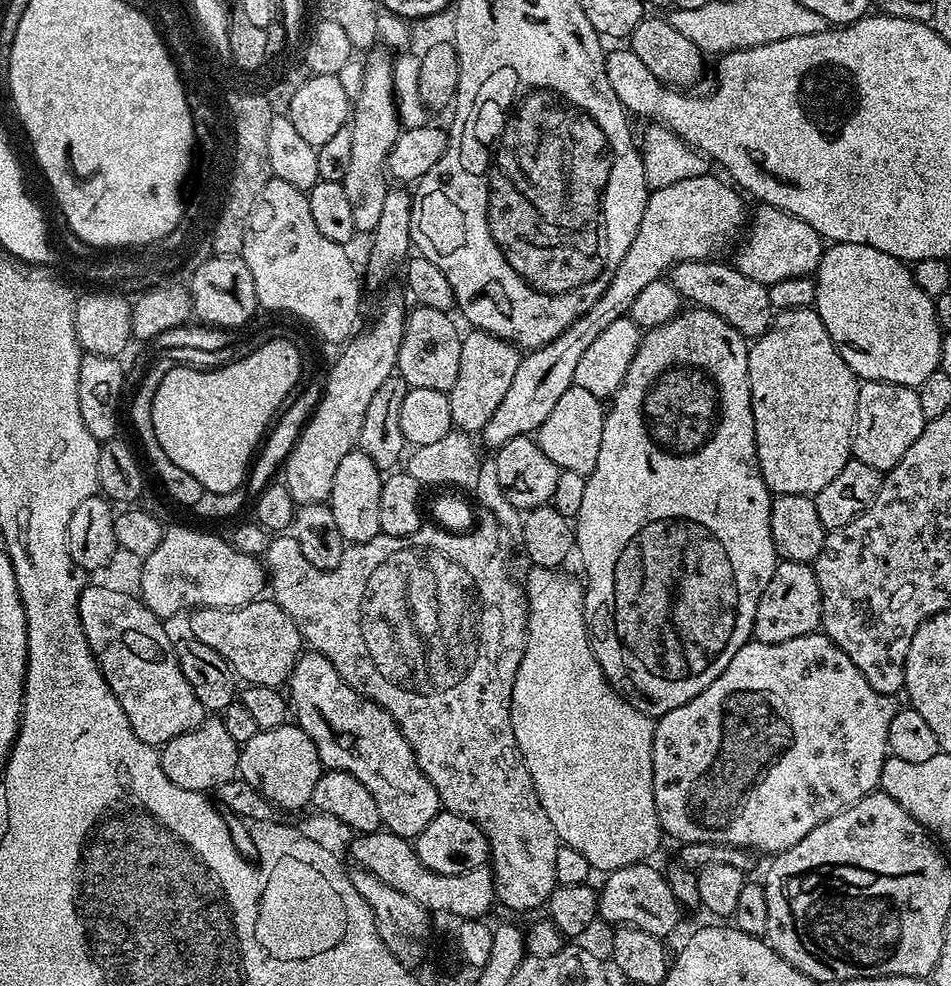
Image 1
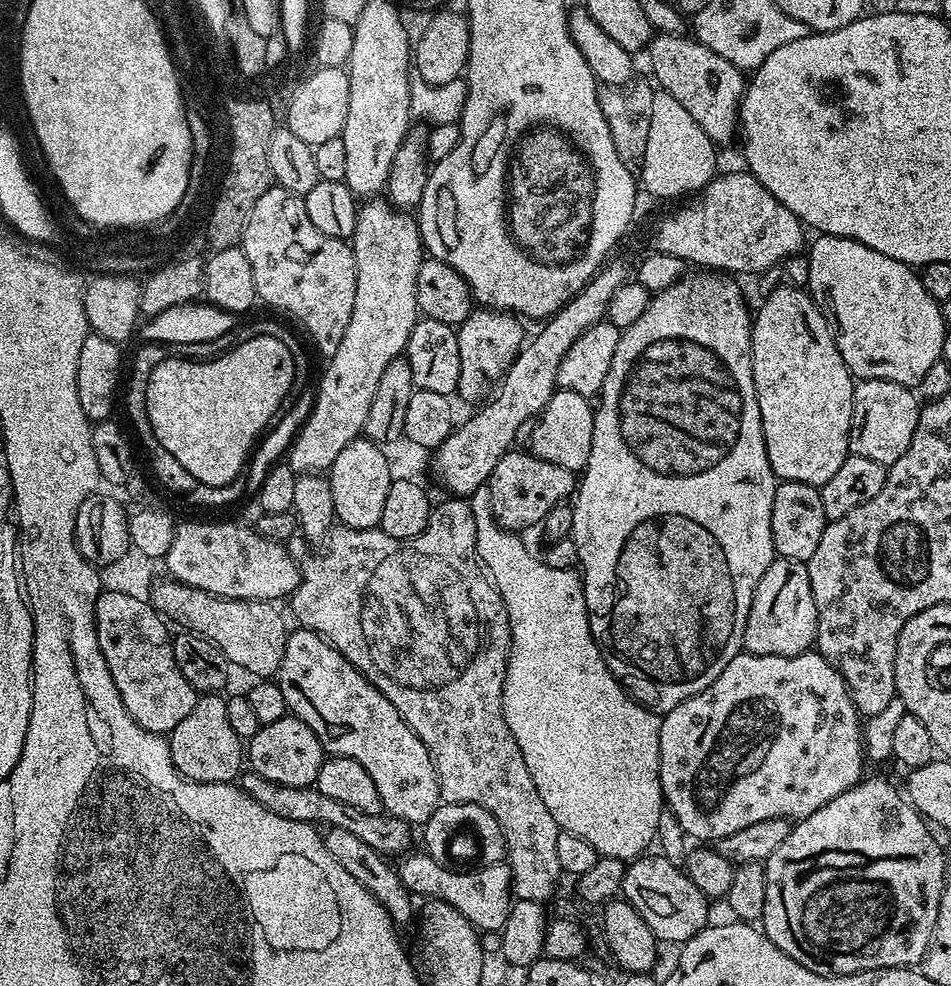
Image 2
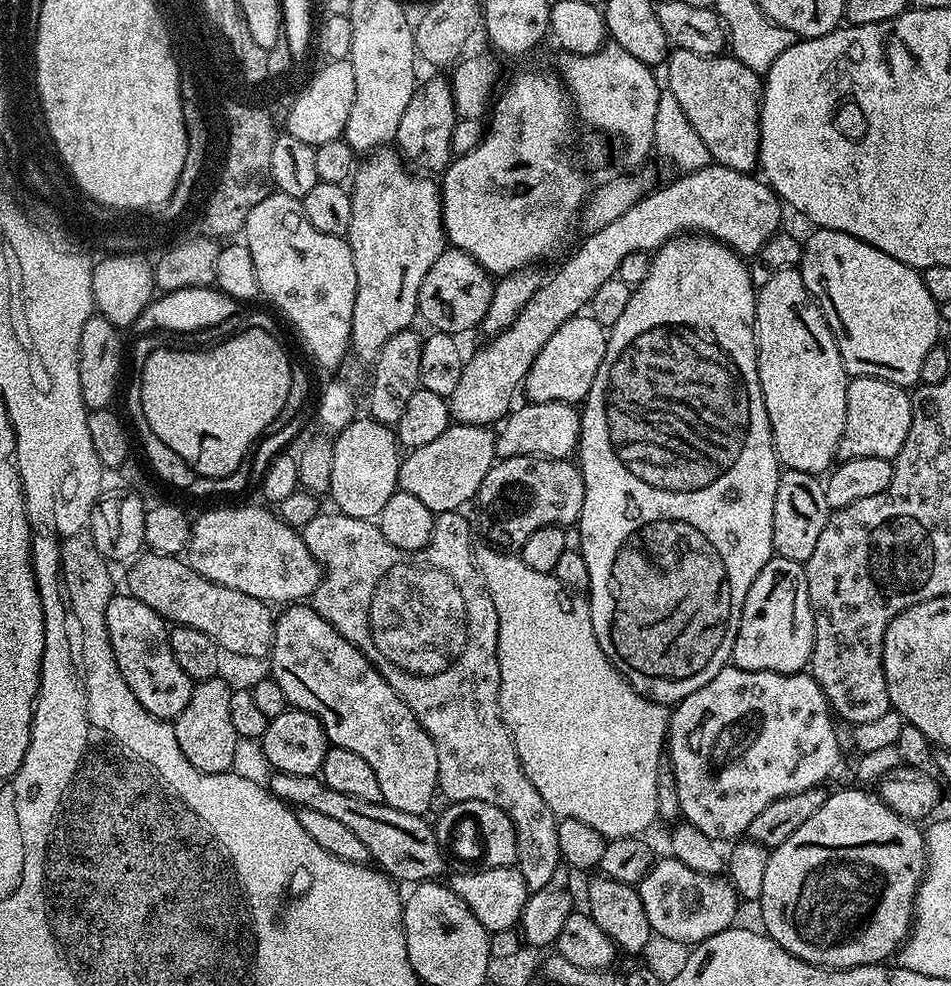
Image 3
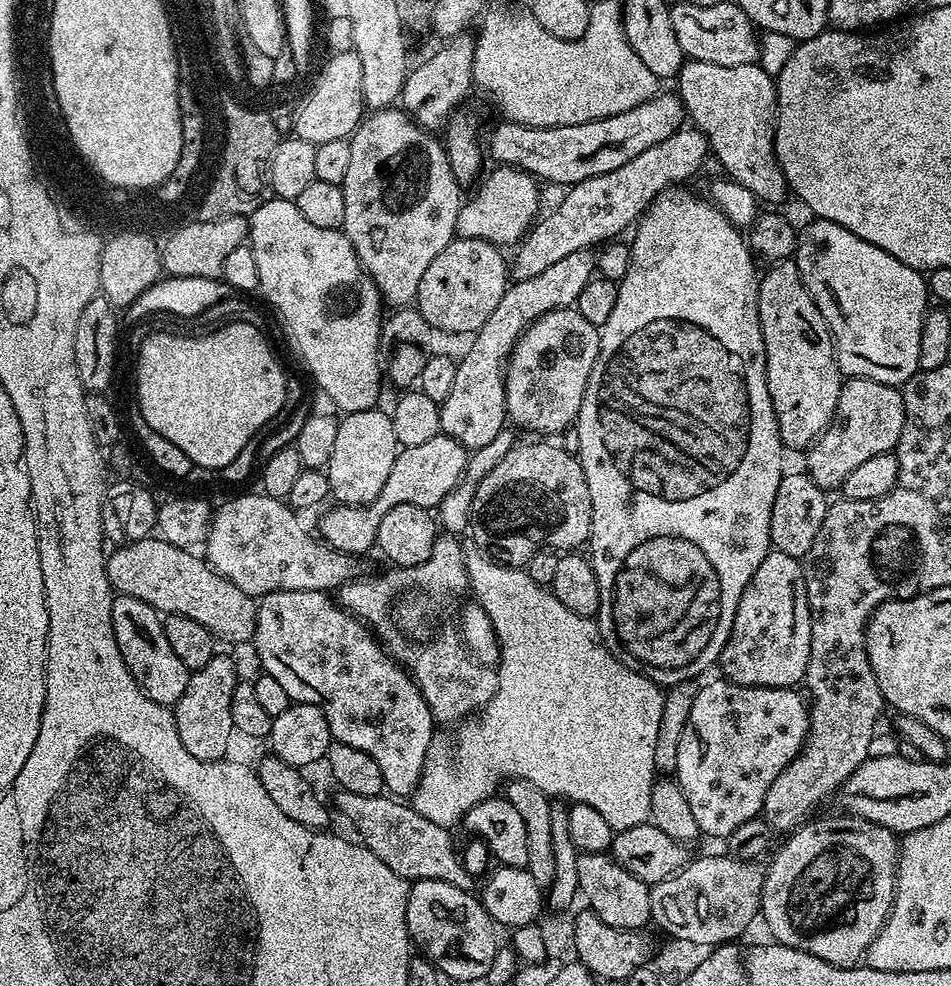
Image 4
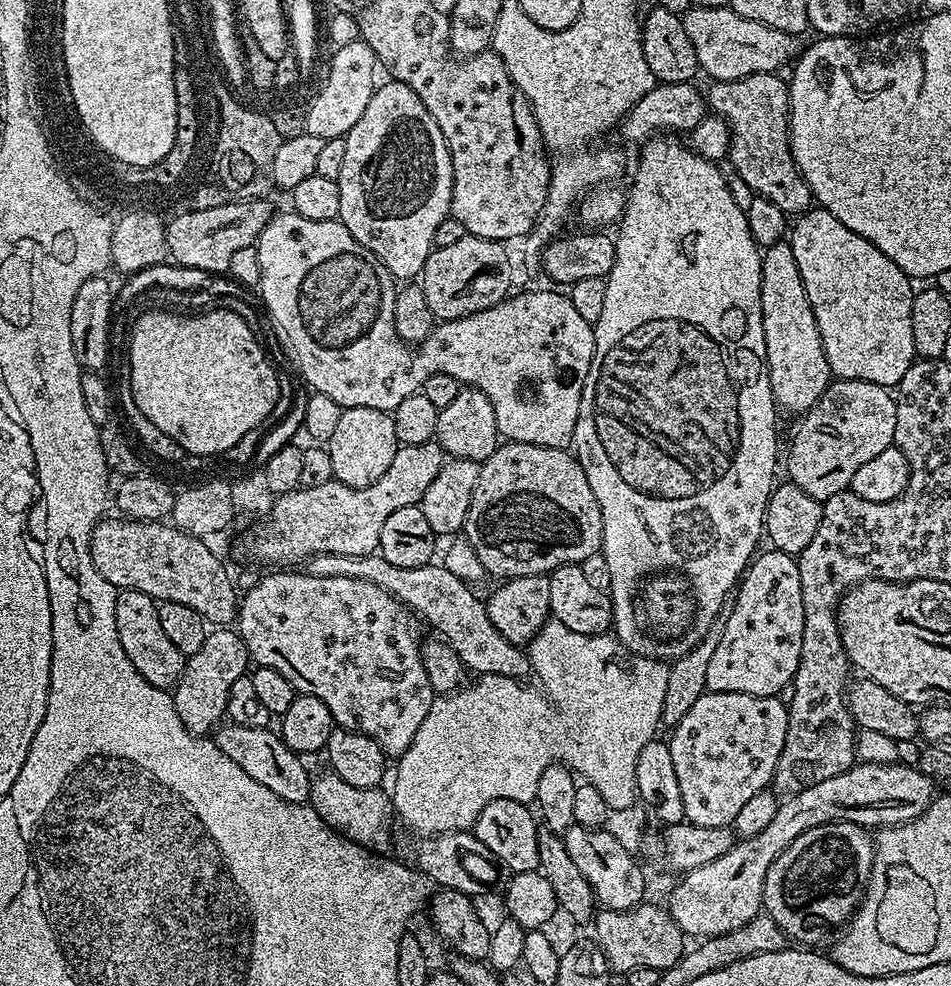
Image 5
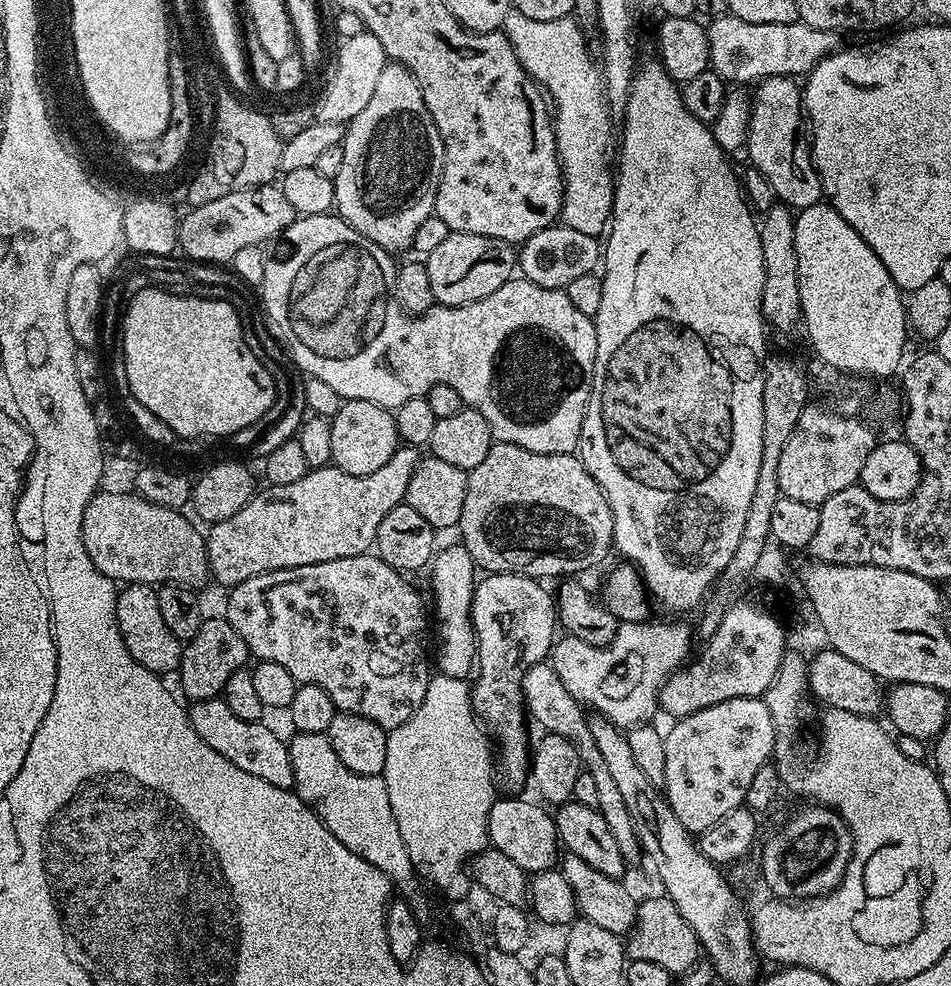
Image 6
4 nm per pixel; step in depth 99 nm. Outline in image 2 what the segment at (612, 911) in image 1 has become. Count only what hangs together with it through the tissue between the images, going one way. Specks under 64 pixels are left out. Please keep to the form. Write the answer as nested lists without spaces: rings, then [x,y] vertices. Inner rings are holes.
[[[645,854],[631,861],[624,869],[622,896],[630,902],[630,906],[634,906],[634,910],[638,910],[638,914],[642,914],[642,918],[646,918],[646,926],[650,926],[657,941],[669,940],[680,946],[709,927],[709,897],[704,896],[694,882],[690,882],[683,868],[675,868],[665,856]]]

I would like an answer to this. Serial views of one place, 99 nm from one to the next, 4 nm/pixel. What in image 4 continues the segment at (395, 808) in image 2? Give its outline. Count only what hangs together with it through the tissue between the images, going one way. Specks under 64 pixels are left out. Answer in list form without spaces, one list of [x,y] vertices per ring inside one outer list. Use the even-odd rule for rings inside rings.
[[[282,590],[267,593],[257,603],[255,644],[256,656],[264,667],[261,669],[281,684],[289,701],[318,706],[322,714],[326,714],[335,743],[354,746],[378,762],[385,789],[393,797],[408,798],[413,795],[420,785],[427,751],[434,737],[434,721],[419,686],[385,652],[384,645],[376,639],[369,625],[340,607],[327,592]]]

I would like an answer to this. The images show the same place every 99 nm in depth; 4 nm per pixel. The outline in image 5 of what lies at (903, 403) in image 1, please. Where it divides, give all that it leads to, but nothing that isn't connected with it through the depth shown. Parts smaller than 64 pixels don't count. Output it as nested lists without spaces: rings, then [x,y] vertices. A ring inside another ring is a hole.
[[[833,379],[828,389],[818,398],[818,402],[808,412],[799,417],[800,425],[792,436],[792,449],[788,452],[788,476],[791,483],[797,484],[810,498],[826,501],[834,498],[834,494],[849,491],[854,474],[858,469],[870,462],[882,450],[893,447],[894,430],[898,422],[896,398],[889,389],[874,382],[865,380]]]

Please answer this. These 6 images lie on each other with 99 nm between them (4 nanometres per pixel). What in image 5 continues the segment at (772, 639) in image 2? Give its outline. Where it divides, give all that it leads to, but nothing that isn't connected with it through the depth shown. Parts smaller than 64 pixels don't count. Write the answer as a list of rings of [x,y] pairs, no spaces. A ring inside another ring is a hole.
[[[761,551],[749,563],[735,589],[730,611],[724,620],[722,642],[718,642],[718,650],[714,650],[706,666],[707,691],[780,696],[783,688],[785,691],[796,676],[798,662],[802,658],[804,625],[797,557],[785,552],[767,551]]]

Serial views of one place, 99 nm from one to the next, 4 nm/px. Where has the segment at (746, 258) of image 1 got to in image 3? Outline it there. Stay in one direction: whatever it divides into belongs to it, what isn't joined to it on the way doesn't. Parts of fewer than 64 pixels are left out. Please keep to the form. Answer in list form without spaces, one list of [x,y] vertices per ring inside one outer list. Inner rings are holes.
[[[711,162],[705,168],[694,169],[675,177],[669,184],[661,186],[657,192],[649,191],[637,204],[630,206],[622,218],[614,218],[610,226],[602,226],[602,230],[589,232],[583,238],[580,249],[561,266],[560,272],[556,272],[548,281],[541,283],[536,292],[530,298],[514,318],[509,328],[495,333],[489,344],[484,344],[473,356],[469,355],[464,362],[462,378],[458,378],[458,386],[452,396],[447,397],[448,411],[451,419],[458,424],[482,424],[485,426],[495,425],[503,421],[504,417],[512,411],[516,392],[521,391],[524,378],[527,376],[534,358],[538,358],[538,350],[550,342],[554,330],[562,326],[572,316],[579,316],[591,305],[594,294],[601,288],[602,282],[613,279],[622,266],[622,258],[626,254],[635,252],[655,253],[668,240],[681,234],[707,234],[713,240],[718,240],[726,247],[741,257],[755,257],[766,246],[771,236],[781,231],[780,208],[782,201],[767,183],[759,175],[750,172],[730,170],[726,166]]]

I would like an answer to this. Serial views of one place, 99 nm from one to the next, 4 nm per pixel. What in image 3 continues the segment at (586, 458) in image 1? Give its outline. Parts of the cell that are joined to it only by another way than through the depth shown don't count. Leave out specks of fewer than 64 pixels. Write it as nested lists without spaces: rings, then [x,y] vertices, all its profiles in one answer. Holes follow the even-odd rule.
[[[524,402],[521,408],[520,405],[513,407],[499,425],[496,454],[501,460],[515,456],[549,456],[551,460],[566,460],[577,451],[579,442],[580,412],[573,405],[562,402]]]

